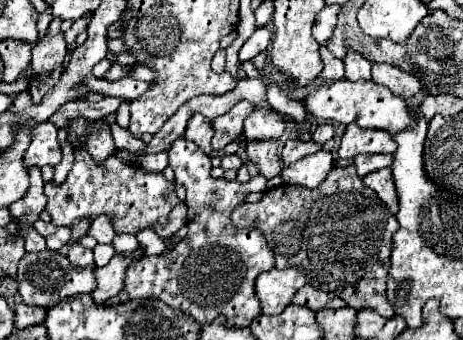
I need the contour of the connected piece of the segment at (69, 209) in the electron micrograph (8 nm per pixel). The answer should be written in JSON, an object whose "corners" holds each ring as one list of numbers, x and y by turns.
{"corners":[[85,146,75,154,75,164,67,180,59,186,45,186,47,212,57,226,71,226,77,218,97,218,99,214,111,214,115,232,137,234,143,228,151,228,157,220,165,220,169,212,179,204,175,184,167,182,163,174,147,174,139,166,121,162,115,154,101,166,87,154]]}

